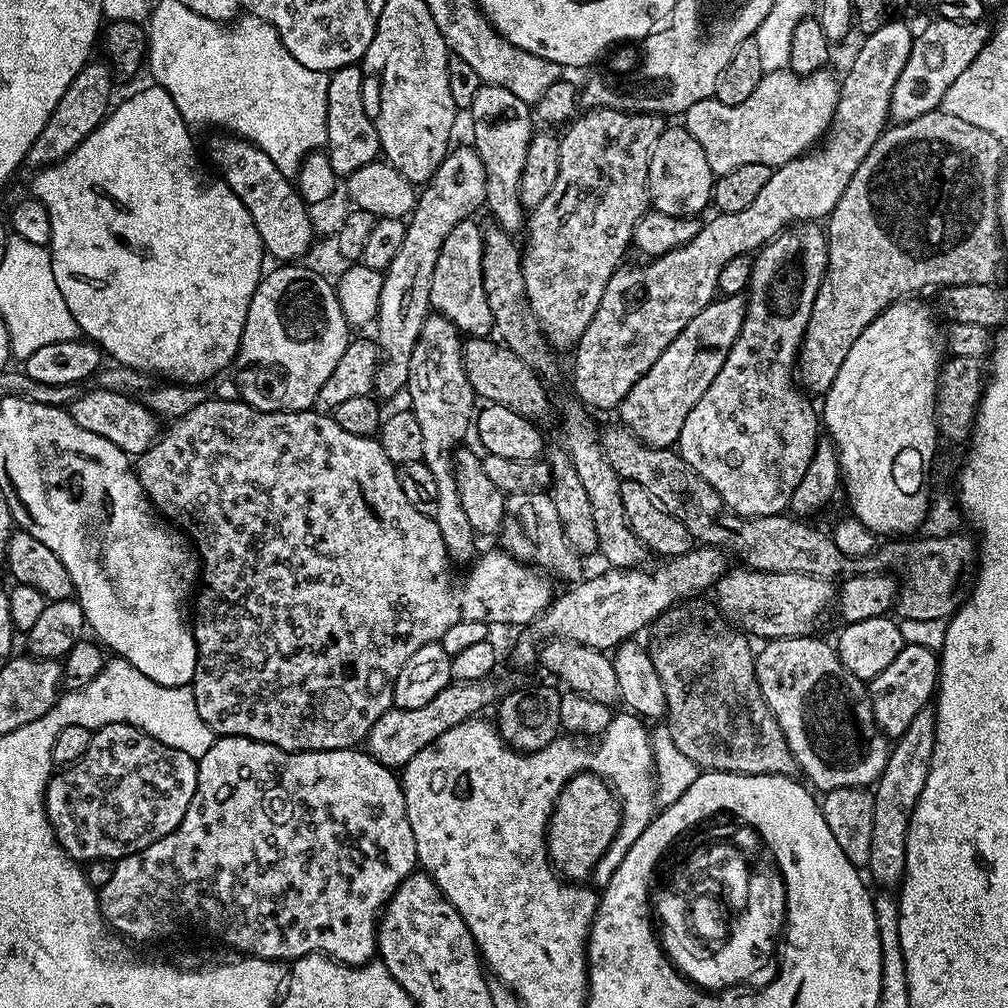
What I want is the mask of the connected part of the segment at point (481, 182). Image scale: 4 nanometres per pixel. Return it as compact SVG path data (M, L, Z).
M453 147L447 158L438 166L438 170L429 178L428 183L419 189L416 207L407 217L406 238L402 241L402 247L398 254L394 254L394 262L384 269L384 281L382 282L382 294L376 305L376 319L374 321L374 339L380 350L380 365L374 374L374 392L377 397L396 396L405 391L408 386L410 374L410 354L414 354L414 342L418 342L418 334L422 330L424 320L430 314L432 303L430 302L430 282L434 278L434 266L438 262L438 254L442 250L442 242L450 238L450 230L458 226L460 220L475 217L479 208L486 204L486 166L482 164L482 158L477 154L475 147Z

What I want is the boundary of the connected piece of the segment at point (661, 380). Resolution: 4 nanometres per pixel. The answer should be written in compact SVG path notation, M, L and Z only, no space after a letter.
M721 295L708 304L706 310L702 310L702 314L690 318L682 334L678 334L678 338L674 338L674 342L666 346L658 362L654 362L654 366L650 366L650 370L646 370L646 374L642 374L638 382L634 382L630 394L626 394L626 398L620 403L618 415L624 419L621 420L623 427L628 428L643 444L648 444L651 448L672 448L682 434L682 422L686 414L690 414L698 398L706 394L706 386L710 386L710 382L718 378L718 370L722 370L722 362L726 362L726 354L730 354L730 346L734 346L747 314L748 305L743 295Z

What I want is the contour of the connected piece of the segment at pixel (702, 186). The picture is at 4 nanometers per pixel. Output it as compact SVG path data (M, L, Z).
M683 126L665 127L650 158L648 199L651 207L662 214L696 218L710 204L713 187L714 173L710 170L710 162L706 162L706 154L702 154L702 146L694 142Z

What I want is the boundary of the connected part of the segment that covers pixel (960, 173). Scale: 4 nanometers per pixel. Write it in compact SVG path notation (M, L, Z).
M942 110L922 114L922 118L914 118L905 124L893 123L874 142L870 154L858 166L854 178L850 178L850 186L838 198L838 206L834 206L831 216L826 220L826 235L828 238L828 265L820 283L818 294L814 298L814 310L810 310L810 322L804 331L804 342L800 346L798 357L798 380L809 393L823 394L834 382L846 354L850 354L850 346L854 346L854 338L878 318L880 311L889 304L896 303L901 298L920 294L923 288L939 289L941 286L953 284L996 284L1004 272L1004 248L998 223L998 201L1000 199L1000 178L1004 164L1005 145L990 130L982 130L974 126L974 122L965 122L962 118L954 118L954 114L946 114Z

